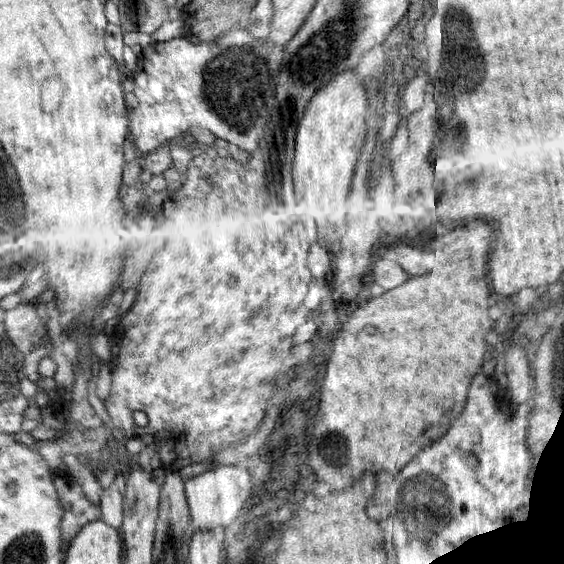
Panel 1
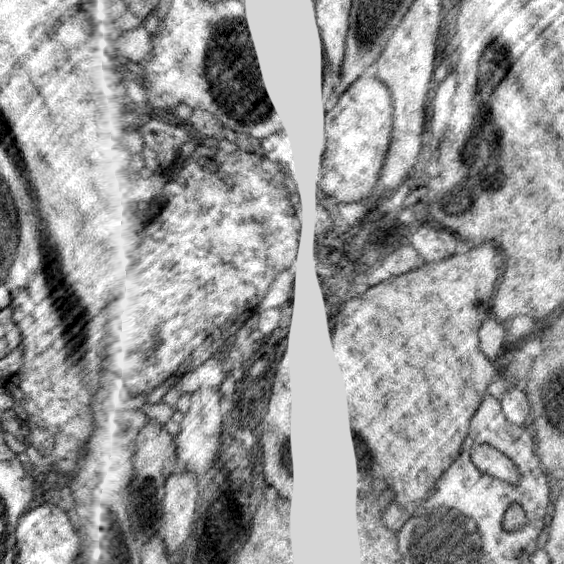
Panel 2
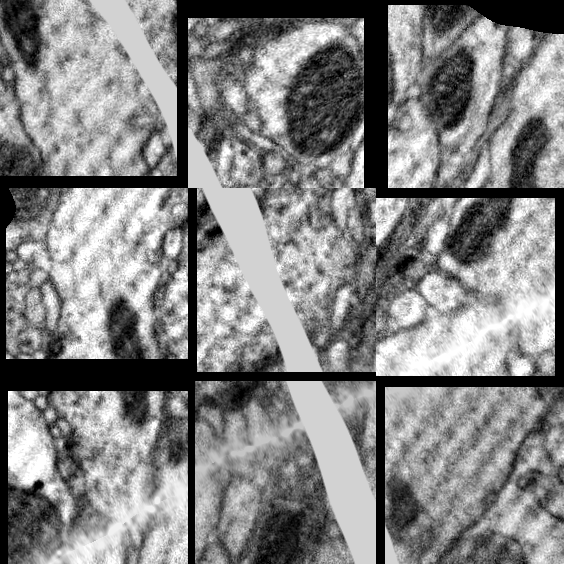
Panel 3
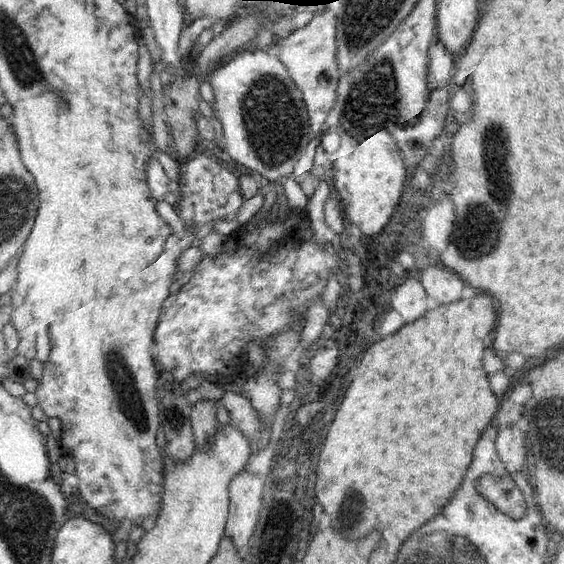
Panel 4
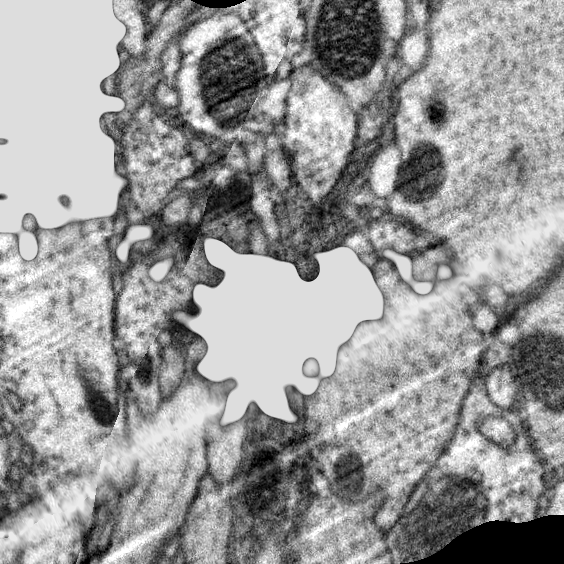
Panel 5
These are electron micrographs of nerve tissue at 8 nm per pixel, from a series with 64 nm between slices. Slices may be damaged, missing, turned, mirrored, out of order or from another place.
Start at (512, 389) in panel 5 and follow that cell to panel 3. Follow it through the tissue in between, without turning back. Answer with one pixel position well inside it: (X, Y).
(559, 444)

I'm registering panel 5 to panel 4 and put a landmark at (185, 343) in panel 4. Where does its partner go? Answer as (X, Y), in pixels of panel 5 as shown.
(141, 335)

